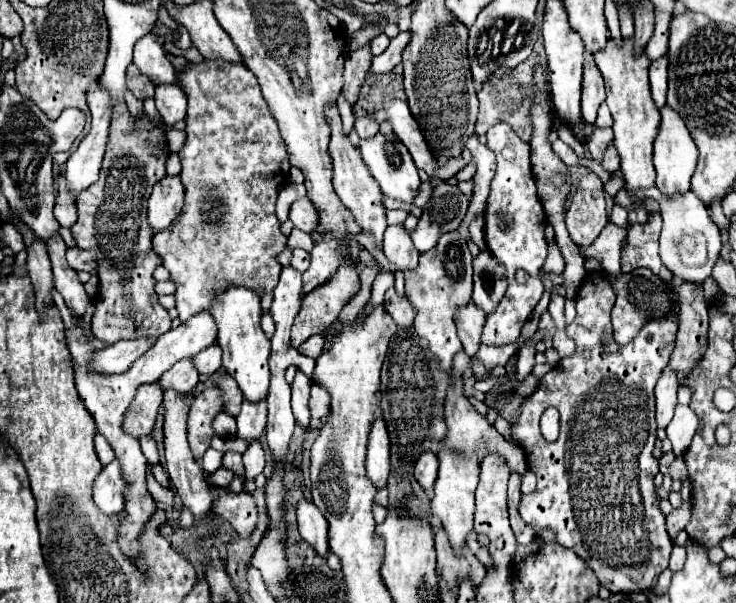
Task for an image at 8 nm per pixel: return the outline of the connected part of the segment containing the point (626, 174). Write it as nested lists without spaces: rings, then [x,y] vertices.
[[[631,39],[623,41],[621,47],[617,47],[613,41],[607,43],[607,49],[601,49],[595,53],[595,63],[605,79],[607,89],[607,105],[613,115],[613,133],[615,133],[615,149],[621,157],[621,173],[625,179],[625,189],[633,201],[635,209],[645,209],[651,213],[647,199],[641,199],[635,191],[637,189],[649,189],[655,187],[655,169],[653,169],[653,141],[659,131],[661,115],[655,109],[655,103],[649,93],[649,77],[647,67],[649,59],[633,57],[631,53]]]

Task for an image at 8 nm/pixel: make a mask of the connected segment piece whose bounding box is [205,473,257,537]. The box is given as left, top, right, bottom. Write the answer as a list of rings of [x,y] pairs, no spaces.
[[[205,473],[205,483],[209,487],[209,493],[213,495],[211,513],[229,521],[239,537],[249,537],[257,523],[257,507],[253,497],[245,491],[233,493],[227,487],[213,485],[207,473]]]

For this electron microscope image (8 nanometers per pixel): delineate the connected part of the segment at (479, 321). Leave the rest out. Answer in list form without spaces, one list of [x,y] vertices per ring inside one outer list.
[[[471,301],[471,305],[465,305],[463,309],[459,309],[457,317],[457,333],[459,339],[463,343],[463,349],[469,357],[475,357],[475,353],[481,347],[481,333],[483,333],[483,325],[485,325],[485,313],[481,309],[475,307],[475,303]]]

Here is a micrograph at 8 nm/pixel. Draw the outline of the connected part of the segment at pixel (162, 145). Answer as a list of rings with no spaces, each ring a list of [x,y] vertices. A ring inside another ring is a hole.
[[[123,105],[123,109],[119,109],[119,113],[115,113],[115,115],[117,115],[117,117],[115,117],[115,121],[113,121],[113,123],[111,123],[111,131],[109,131],[109,139],[107,139],[107,149],[105,149],[105,157],[103,157],[103,167],[101,167],[101,173],[99,173],[99,179],[97,179],[97,181],[95,181],[95,183],[93,183],[93,185],[89,185],[89,187],[87,187],[87,189],[85,189],[85,191],[83,191],[83,193],[81,193],[81,197],[79,197],[79,199],[77,199],[77,213],[79,213],[79,219],[77,219],[77,223],[75,223],[75,225],[73,225],[73,229],[71,229],[71,233],[73,233],[73,237],[75,237],[75,241],[77,241],[77,247],[79,247],[79,249],[87,249],[87,251],[91,251],[91,253],[95,253],[95,255],[97,255],[97,277],[99,277],[99,291],[97,291],[97,297],[95,297],[95,315],[93,315],[93,335],[95,335],[95,337],[97,337],[97,339],[101,339],[101,341],[103,341],[103,343],[115,343],[115,337],[121,337],[121,339],[137,339],[137,337],[153,337],[153,335],[163,335],[163,333],[165,333],[165,331],[169,331],[169,329],[171,329],[171,317],[169,317],[169,313],[167,313],[167,311],[165,311],[165,309],[163,309],[163,307],[161,307],[161,305],[159,305],[159,301],[157,301],[157,293],[155,293],[155,291],[153,291],[153,285],[155,285],[155,279],[153,279],[153,269],[155,269],[155,267],[157,267],[157,265],[159,265],[159,263],[161,263],[161,261],[159,261],[159,257],[157,257],[157,255],[155,255],[155,253],[153,253],[153,249],[151,249],[151,237],[153,237],[153,233],[151,233],[151,227],[149,227],[149,225],[147,225],[147,221],[145,221],[145,219],[147,219],[147,193],[151,193],[151,185],[153,185],[153,183],[155,183],[155,181],[159,181],[159,179],[163,179],[163,177],[165,177],[165,161],[167,161],[167,155],[169,155],[169,149],[167,149],[167,139],[165,139],[165,133],[163,133],[163,131],[161,131],[161,129],[157,129],[157,127],[155,127],[155,125],[153,125],[153,123],[151,123],[151,121],[147,121],[147,117],[145,117],[145,115],[143,115],[143,117],[137,117],[137,119],[133,119],[133,117],[131,117],[131,115],[129,115],[129,111],[127,111],[127,107],[125,107],[125,105]],[[131,307],[133,307],[133,309],[149,309],[149,315],[145,315],[145,317],[143,317],[143,321],[137,321],[137,319],[135,319],[135,317],[133,317],[133,315],[131,315]]]

